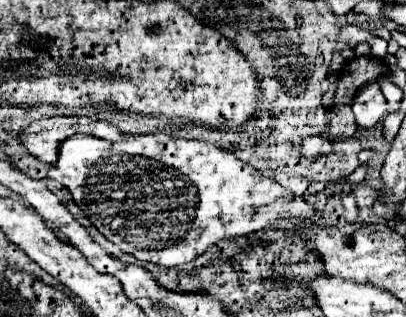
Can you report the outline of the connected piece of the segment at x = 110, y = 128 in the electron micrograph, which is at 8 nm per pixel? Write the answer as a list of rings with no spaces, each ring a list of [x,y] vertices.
[[[72,115],[72,117],[50,117],[34,121],[22,129],[18,139],[40,161],[54,165],[58,161],[62,141],[76,133],[94,135],[106,141],[124,141],[128,137],[128,133],[122,133],[110,121]]]

